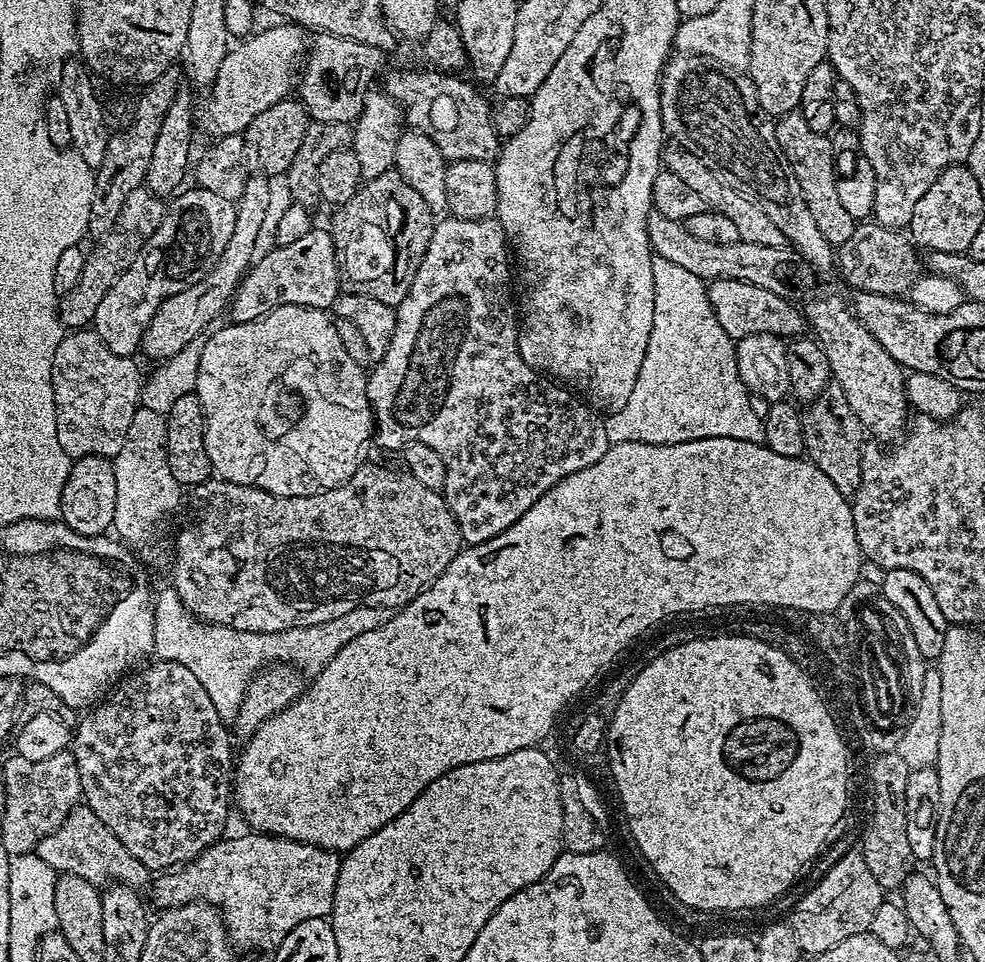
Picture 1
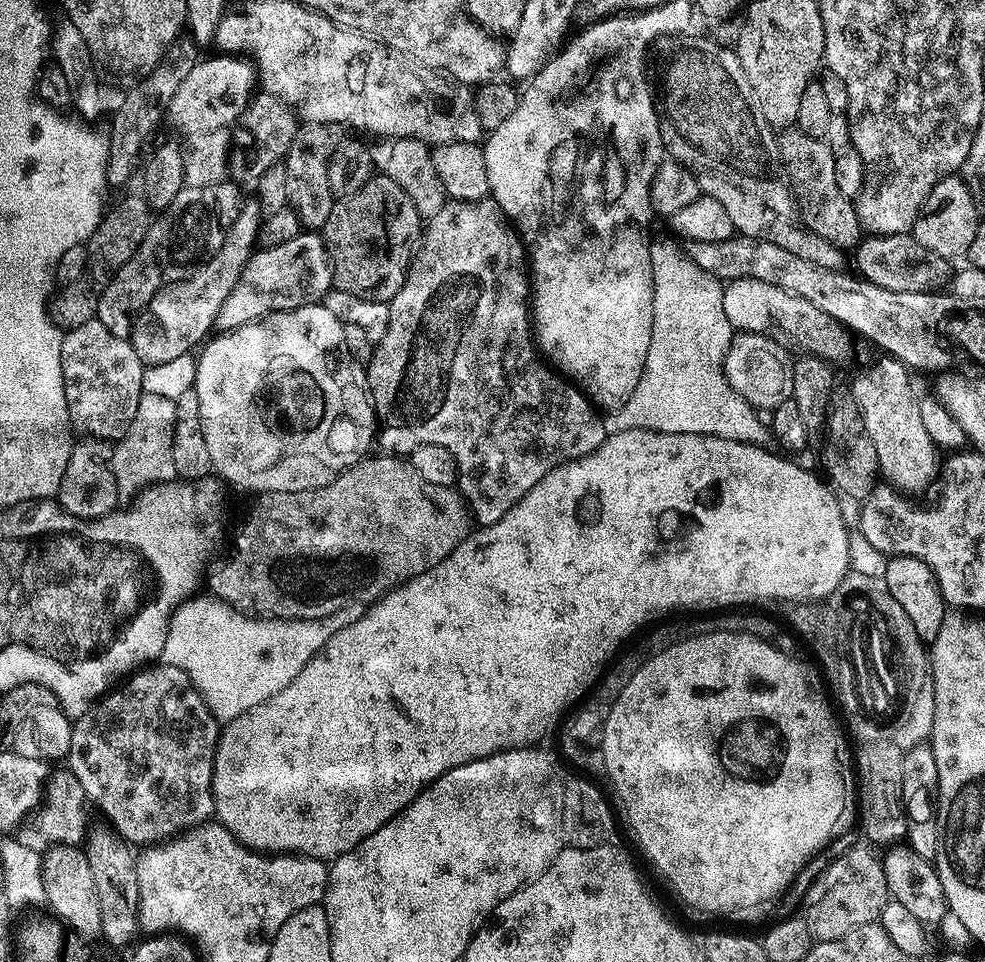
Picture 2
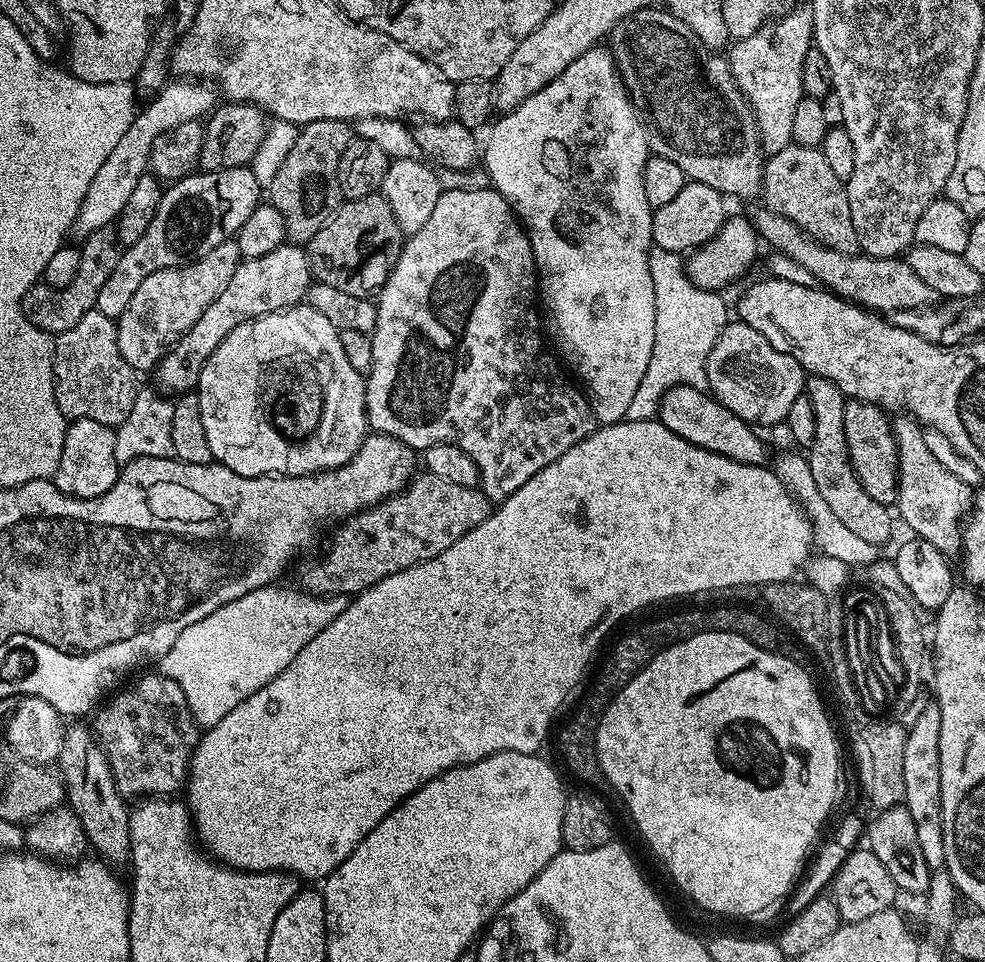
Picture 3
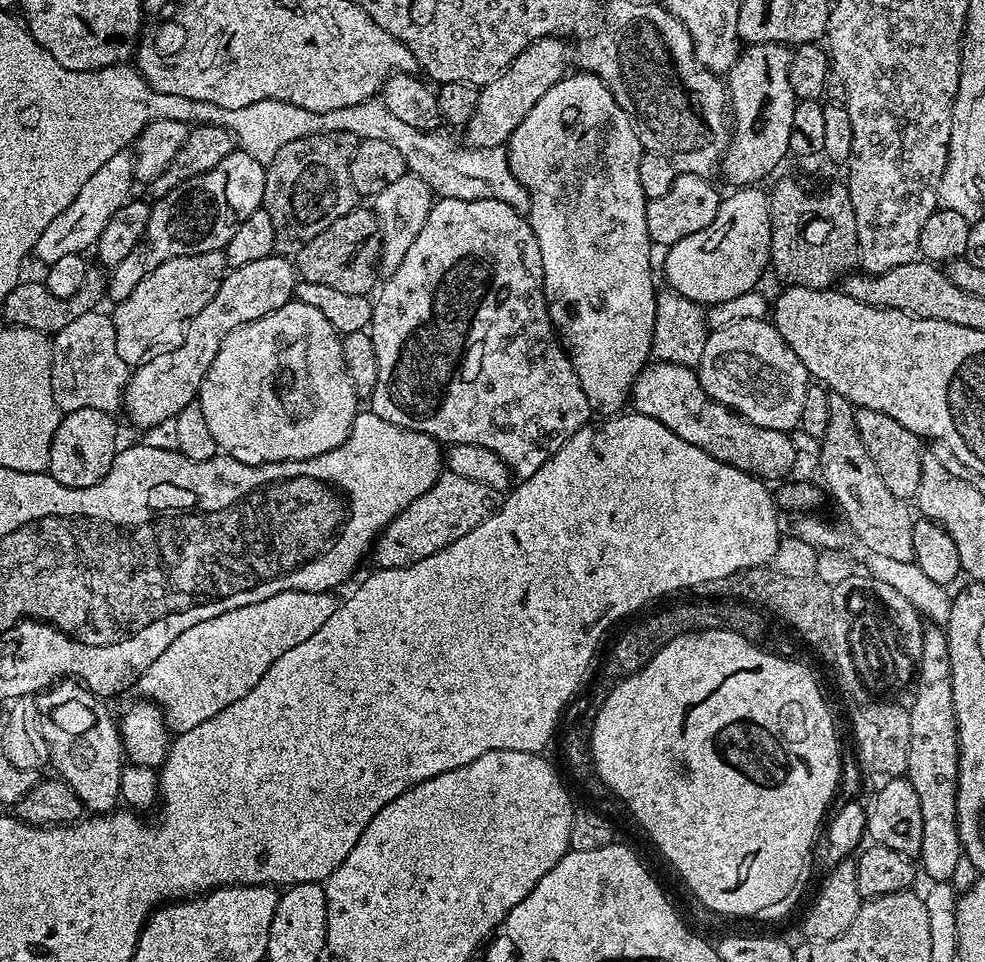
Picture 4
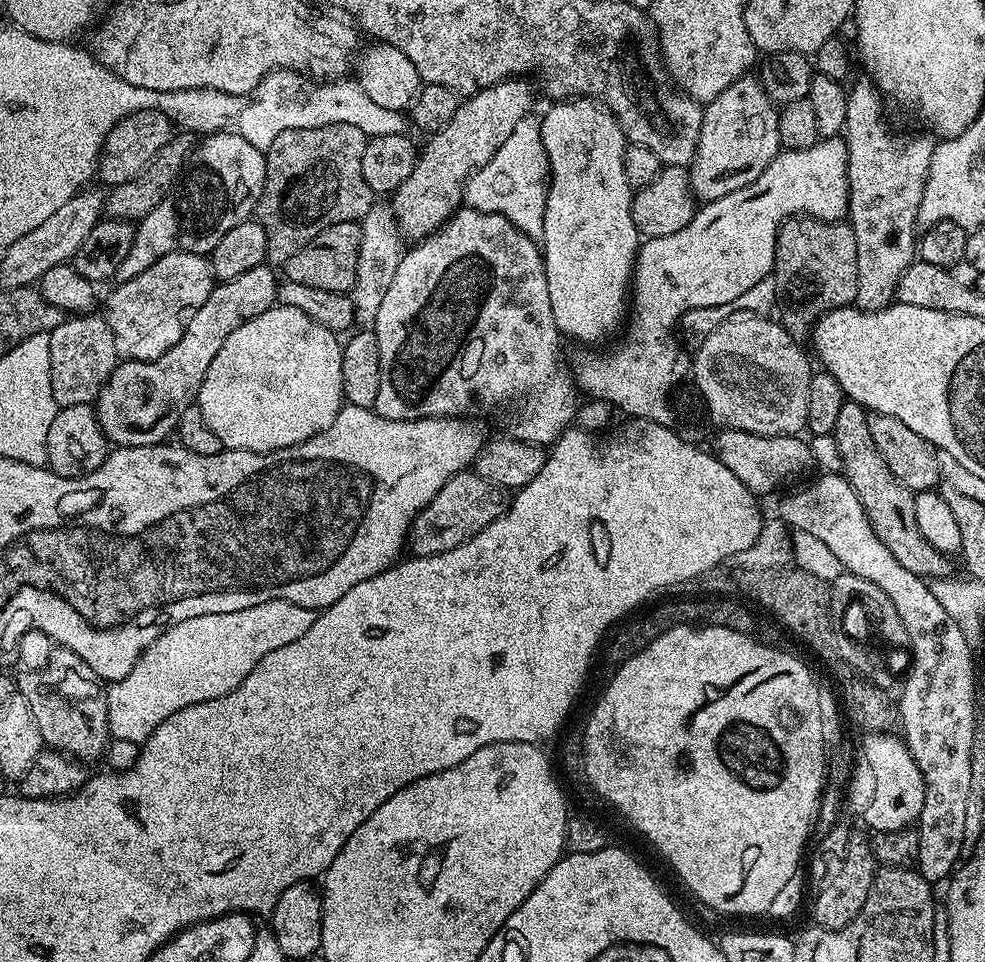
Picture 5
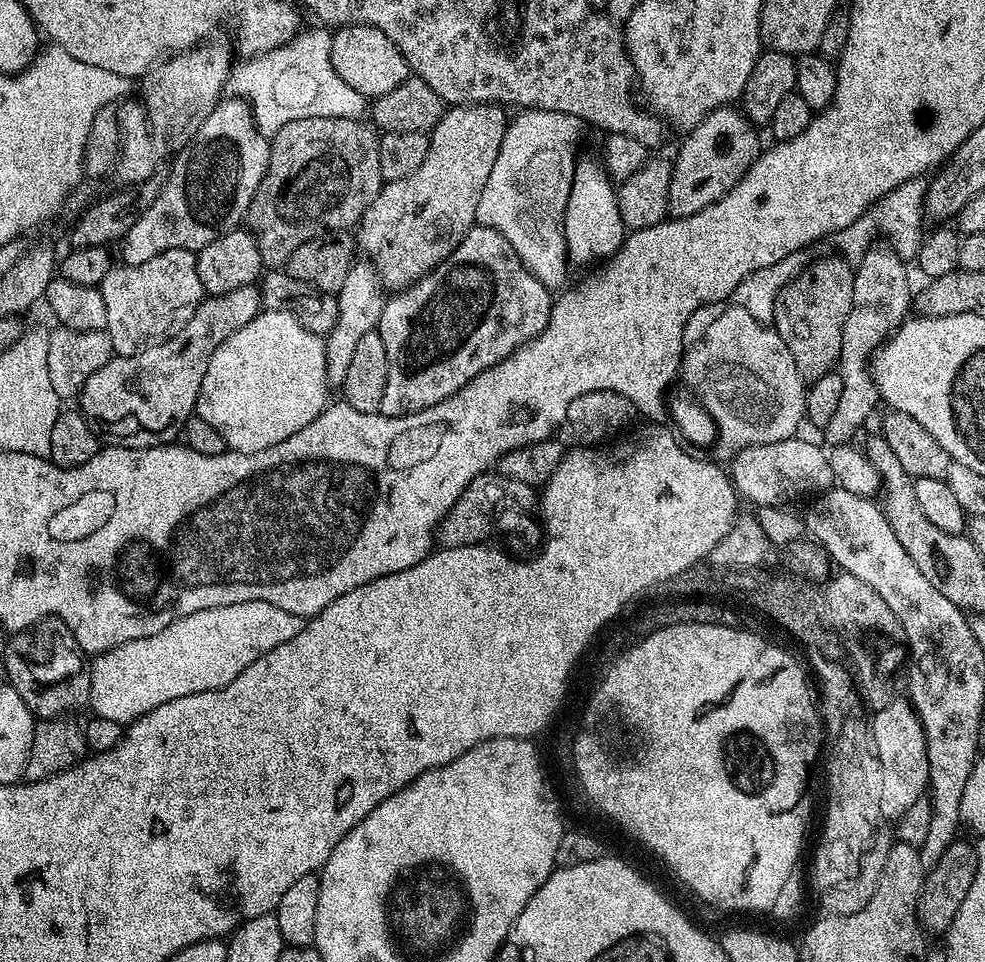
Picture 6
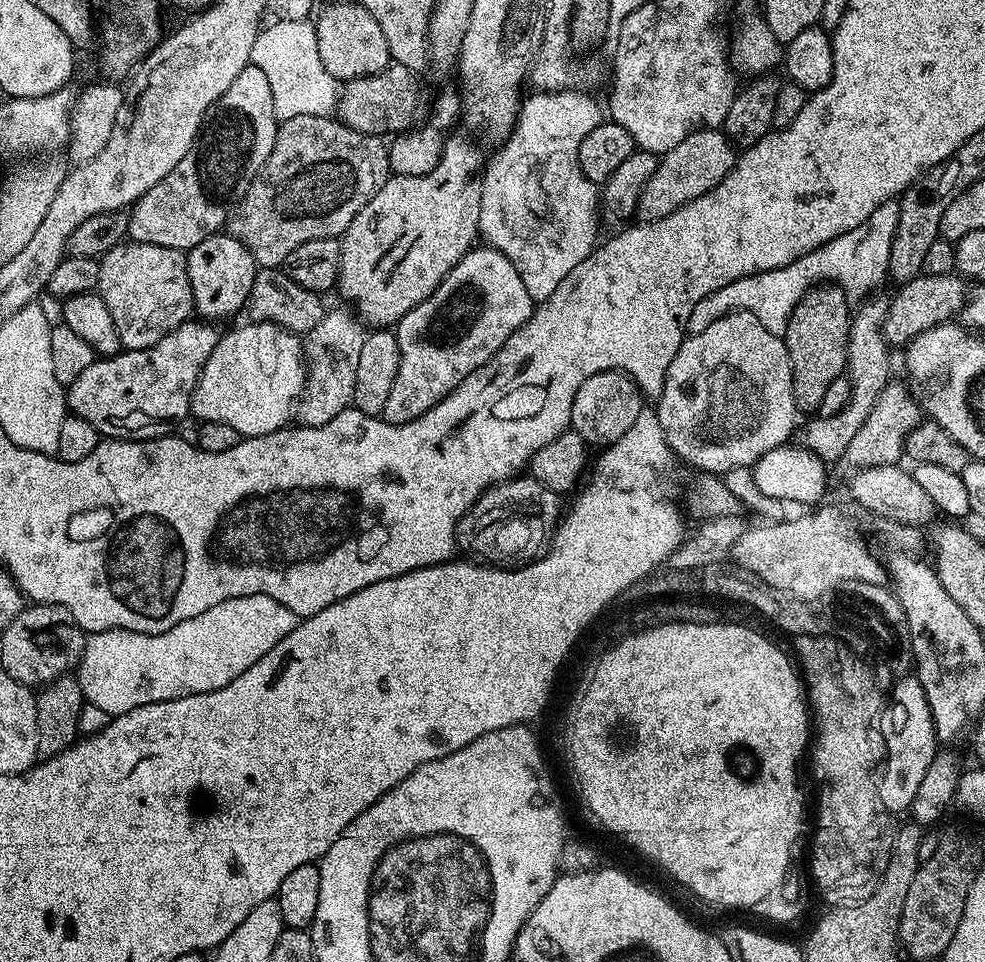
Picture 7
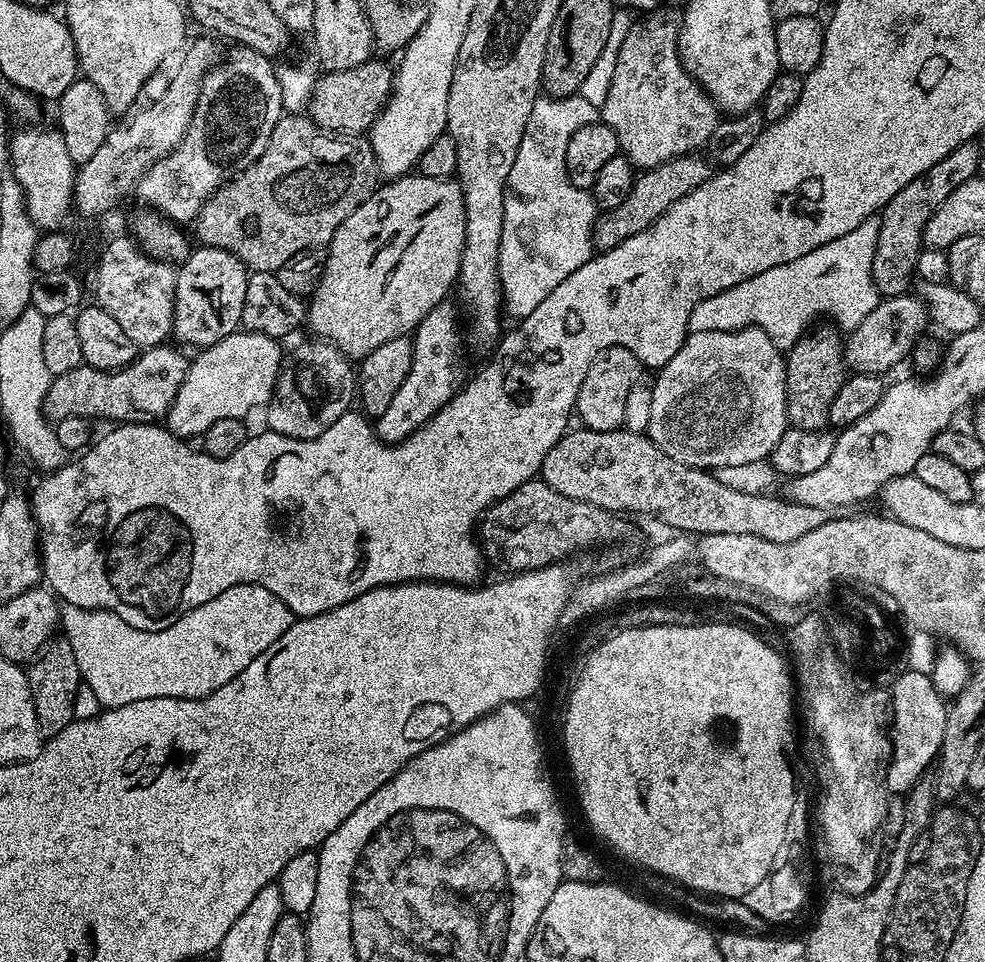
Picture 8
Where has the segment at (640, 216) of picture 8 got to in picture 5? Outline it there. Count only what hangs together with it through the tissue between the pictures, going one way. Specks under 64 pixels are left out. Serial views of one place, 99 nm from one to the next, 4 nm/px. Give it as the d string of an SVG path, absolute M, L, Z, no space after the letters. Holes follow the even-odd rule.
M755 75L741 76L726 86L718 98L707 101L703 109L698 146L687 170L693 196L707 202L750 186L782 149L778 138L780 113Z

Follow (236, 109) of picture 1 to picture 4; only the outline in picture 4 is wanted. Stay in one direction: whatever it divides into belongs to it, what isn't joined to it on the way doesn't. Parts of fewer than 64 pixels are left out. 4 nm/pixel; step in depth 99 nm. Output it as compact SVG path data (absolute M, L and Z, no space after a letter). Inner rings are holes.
M125 150L114 154L114 158L108 159L106 166L101 166L86 178L82 190L78 190L78 198L42 230L42 238L38 238L34 249L34 256L41 260L44 266L58 262L58 258L66 254L87 253L97 242L98 234L102 234L106 222L110 222L111 216L124 204L128 203L133 195L134 185L134 156L131 151Z

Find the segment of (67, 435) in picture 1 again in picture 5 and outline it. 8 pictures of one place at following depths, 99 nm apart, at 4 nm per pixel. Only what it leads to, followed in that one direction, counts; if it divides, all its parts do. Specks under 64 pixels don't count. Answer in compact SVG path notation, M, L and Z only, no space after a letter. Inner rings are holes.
M76 314L48 333L50 338L50 390L60 408L92 404L116 368L114 334L107 319L97 314Z

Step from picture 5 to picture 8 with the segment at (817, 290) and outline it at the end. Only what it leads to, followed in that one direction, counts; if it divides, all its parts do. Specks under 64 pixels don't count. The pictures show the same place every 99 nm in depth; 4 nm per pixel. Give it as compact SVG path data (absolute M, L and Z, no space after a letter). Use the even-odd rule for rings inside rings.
M816 326L805 332L793 348L787 349L784 361L788 423L793 428L815 432L829 427L830 402L834 402L834 394L842 390L846 379L841 333L832 326L820 327Z

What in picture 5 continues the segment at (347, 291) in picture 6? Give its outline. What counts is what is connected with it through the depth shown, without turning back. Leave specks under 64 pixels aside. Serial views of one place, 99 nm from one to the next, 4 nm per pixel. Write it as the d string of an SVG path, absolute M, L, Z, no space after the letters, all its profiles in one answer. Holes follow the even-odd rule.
M373 203L372 209L359 221L359 226L362 230L362 250L358 250L358 270L350 295L356 311L356 324L368 326L376 319L378 309L382 306L382 297L394 279L400 257L406 251L406 244L401 237L395 215L387 203Z

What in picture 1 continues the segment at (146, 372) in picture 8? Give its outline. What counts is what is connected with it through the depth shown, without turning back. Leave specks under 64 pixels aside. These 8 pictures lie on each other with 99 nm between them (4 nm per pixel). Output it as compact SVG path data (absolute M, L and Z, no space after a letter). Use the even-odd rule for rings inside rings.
M314 226L310 234L303 238L297 238L290 242L290 246L276 246L270 249L265 256L259 257L240 280L235 295L230 301L231 323L241 324L242 322L254 322L282 306L306 306L307 308L331 309L335 305L336 297L341 295L340 271L336 261L336 251L332 241L331 231L320 229Z

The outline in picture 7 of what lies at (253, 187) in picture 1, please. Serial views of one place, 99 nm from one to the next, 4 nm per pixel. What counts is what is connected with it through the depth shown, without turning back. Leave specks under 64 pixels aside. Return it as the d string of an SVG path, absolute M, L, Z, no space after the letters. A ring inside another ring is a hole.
M122 242L118 247L111 248L105 256L99 257L99 262L98 295L106 302L106 310L110 310L110 318L114 318L114 330L118 330L121 349L142 350L154 346L154 342L170 334L170 330L174 330L193 315L188 257L181 249Z

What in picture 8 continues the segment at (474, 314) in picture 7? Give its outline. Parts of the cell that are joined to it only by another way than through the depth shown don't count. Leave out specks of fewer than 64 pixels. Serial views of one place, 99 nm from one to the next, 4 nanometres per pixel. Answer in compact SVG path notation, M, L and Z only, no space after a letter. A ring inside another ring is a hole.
M445 302L434 306L434 310L430 310L430 314L422 318L416 331L412 333L410 339L414 358L410 362L410 374L406 374L406 382L398 386L398 394L394 394L386 414L375 417L374 420L376 437L383 444L400 444L410 438L410 434L418 431L431 416L438 414L438 410L442 410L442 406L446 406L461 387L465 337L462 335L461 313L457 305L453 304Z

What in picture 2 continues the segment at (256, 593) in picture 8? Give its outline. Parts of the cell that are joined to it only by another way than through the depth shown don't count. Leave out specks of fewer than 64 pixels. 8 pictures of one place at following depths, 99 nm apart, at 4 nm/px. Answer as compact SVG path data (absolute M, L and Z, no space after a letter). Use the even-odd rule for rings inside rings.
M194 598L187 604L181 605L172 616L172 621L168 623L162 660L170 666L178 666L178 670L187 674L217 722L238 718L246 714L246 710L278 694L278 690L290 686L290 682L294 682L294 678L302 672L302 666L310 662L310 658L322 648L324 643L334 634L338 634L338 630L350 626L350 622L357 620L362 611L359 604L343 604L342 607L335 608L329 616L317 620L257 618L222 599L200 599Z

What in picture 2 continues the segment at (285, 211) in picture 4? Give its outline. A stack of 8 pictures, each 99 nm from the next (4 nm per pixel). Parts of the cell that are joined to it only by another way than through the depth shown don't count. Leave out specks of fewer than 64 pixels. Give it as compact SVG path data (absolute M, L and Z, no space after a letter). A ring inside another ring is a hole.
M310 122L301 123L297 127L294 142L290 142L290 150L282 161L282 167L286 174L284 198L287 207L291 208L292 213L300 220L301 229L323 229L326 218L330 218L334 197L330 190L328 167L334 150L338 150L345 138L346 129L343 124Z

